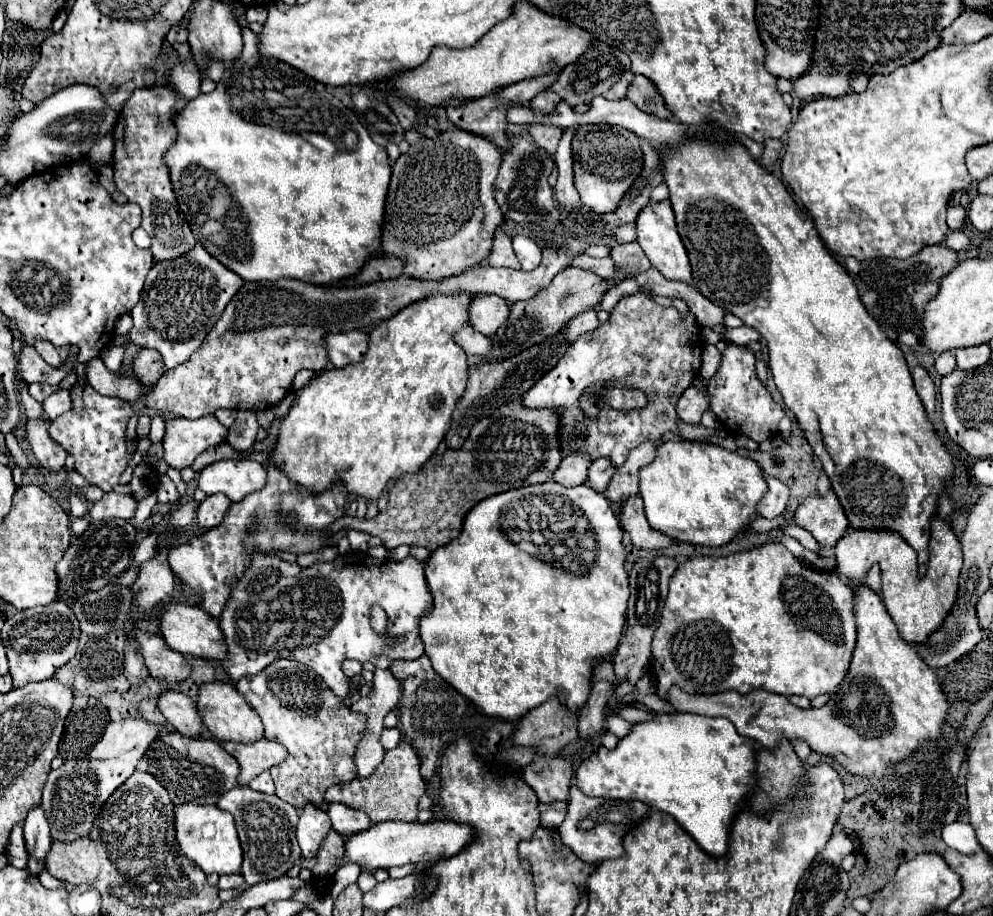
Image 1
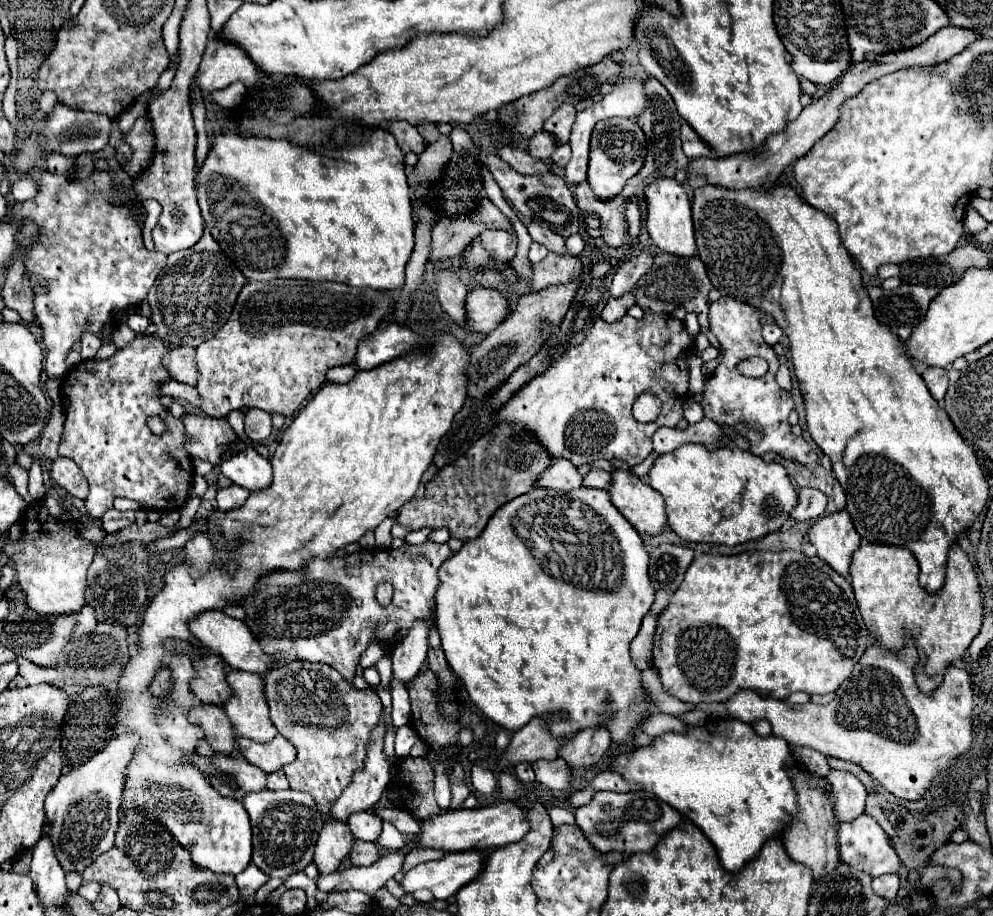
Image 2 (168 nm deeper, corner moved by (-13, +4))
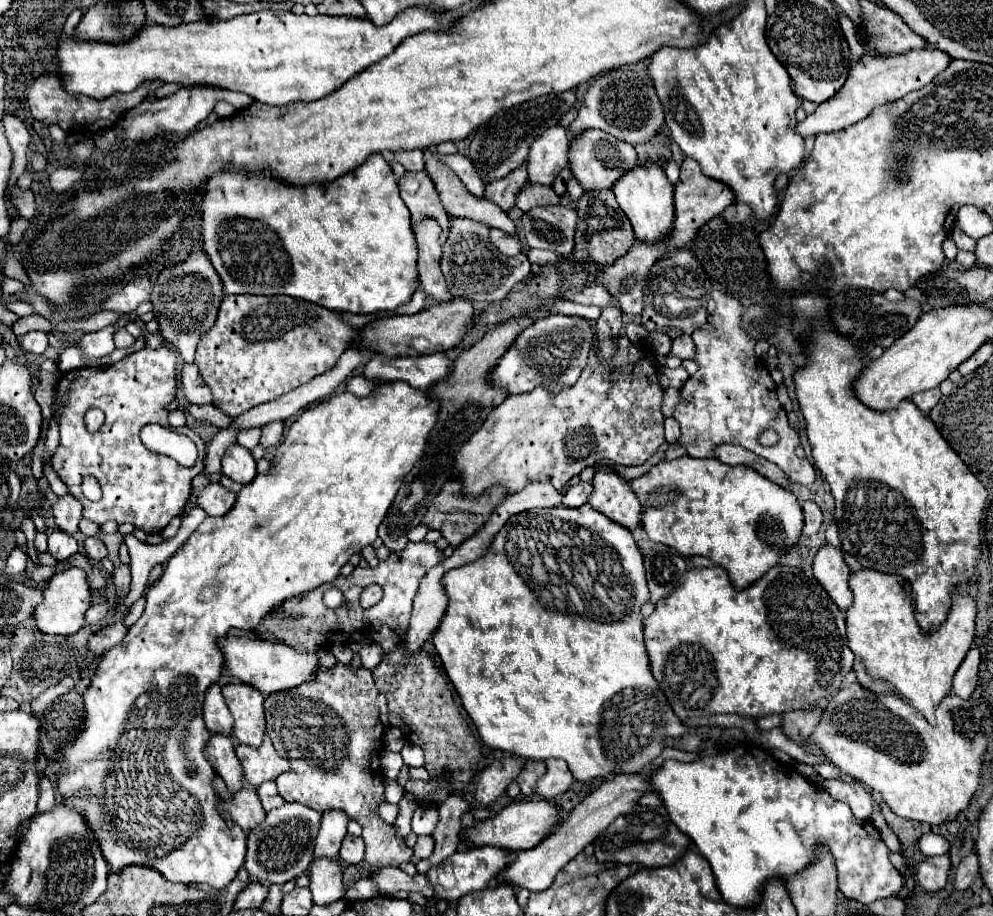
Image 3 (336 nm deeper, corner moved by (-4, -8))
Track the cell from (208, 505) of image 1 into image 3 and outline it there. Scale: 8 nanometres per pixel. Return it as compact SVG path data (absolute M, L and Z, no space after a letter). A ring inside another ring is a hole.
M209 484L199 492L199 506L209 514L209 516L225 516L233 504L235 504L235 492L223 488L221 484Z

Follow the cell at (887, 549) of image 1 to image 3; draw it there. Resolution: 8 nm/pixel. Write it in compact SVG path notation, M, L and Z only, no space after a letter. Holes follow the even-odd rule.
M859 570L849 578L853 592L853 606L847 610L847 640L855 654L853 670L857 682L875 692L879 682L897 692L897 696L909 700L929 724L935 724L935 708L951 692L951 682L965 660L975 638L975 602L967 594L953 594L953 606L949 618L939 630L925 636L913 616L913 604L909 592L903 588L903 580L893 574L877 570Z

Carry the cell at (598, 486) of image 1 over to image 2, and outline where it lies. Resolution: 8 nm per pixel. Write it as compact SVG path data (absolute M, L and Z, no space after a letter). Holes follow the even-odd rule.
M592 468L586 476L584 476L584 486L590 486L590 488L608 488L610 486L610 480L612 480L612 474L606 472L606 470L598 470L598 468Z

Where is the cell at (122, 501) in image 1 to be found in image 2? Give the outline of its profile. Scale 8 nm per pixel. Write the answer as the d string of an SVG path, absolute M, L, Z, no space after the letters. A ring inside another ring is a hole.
M110 508L104 516L102 516L102 528L106 532L118 532L126 526L130 526L134 522L134 510L126 510L126 512L120 512L116 508Z

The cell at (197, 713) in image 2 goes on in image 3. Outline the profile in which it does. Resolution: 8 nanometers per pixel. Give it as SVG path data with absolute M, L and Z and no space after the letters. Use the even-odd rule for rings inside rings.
M211 734L209 744L205 748L205 758L211 762L211 766L223 778L223 782L227 784L227 788L231 792L241 790L243 772L241 772L241 762L235 756L231 738L225 738L225 736L219 736L219 734Z

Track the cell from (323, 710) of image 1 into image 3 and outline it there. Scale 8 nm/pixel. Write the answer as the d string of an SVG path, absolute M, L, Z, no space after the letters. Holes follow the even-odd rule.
M337 662L331 670L319 672L319 674L317 674L317 680L313 680L313 682L309 682L309 684L301 684L299 688L291 688L291 690L285 690L285 692L269 694L269 696L265 698L265 716L267 716L267 734L269 734L269 738L273 740L275 750L277 750L281 756L285 756L285 758L289 760L289 764L291 764L291 772L281 774L281 776L275 780L281 798L283 798L285 802L299 802L299 804L305 804L305 806L309 806L309 808L313 808L313 810L319 810L319 812L341 810L341 812L347 814L347 818L359 822L361 828L363 828L361 838L365 840L365 860L367 860L367 864L371 866L373 872L379 872L379 870L385 868L385 866L399 866L399 864L403 864L403 862L409 862L411 856L413 856L413 850L405 844L405 840L395 832L393 826L389 826L389 824L383 822L383 818L381 818L379 812L377 812L377 806L379 806L381 802L385 802L385 788L383 788L383 782L381 782L381 770L379 770L379 766L377 766L377 776L375 776L375 750L381 748L383 732L389 728L389 722L387 722L387 702L385 702L383 694L375 688L371 670L367 670L367 668L363 668L363 666L357 668L357 670L353 670L351 664L341 664L341 662Z

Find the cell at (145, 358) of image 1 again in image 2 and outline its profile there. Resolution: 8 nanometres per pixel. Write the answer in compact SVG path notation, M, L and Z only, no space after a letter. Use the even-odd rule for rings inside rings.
M190 346L170 348L166 352L166 356L162 358L162 364L172 374L172 380L178 380L178 382L184 382L190 386L196 384L198 370L196 370L196 362L194 362L194 348L190 348Z

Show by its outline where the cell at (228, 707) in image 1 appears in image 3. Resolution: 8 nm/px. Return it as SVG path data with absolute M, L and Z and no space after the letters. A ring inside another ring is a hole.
M241 682L223 686L223 696L235 718L233 738L241 744L257 748L263 742L265 734L265 712L263 712L265 696L257 688Z

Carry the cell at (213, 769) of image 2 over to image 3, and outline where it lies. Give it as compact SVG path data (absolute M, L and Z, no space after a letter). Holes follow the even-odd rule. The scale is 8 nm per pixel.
M241 788L237 794L233 794L231 802L221 802L221 814L225 820L237 824L245 834L257 828L257 824L261 824L265 818L257 792L249 788Z

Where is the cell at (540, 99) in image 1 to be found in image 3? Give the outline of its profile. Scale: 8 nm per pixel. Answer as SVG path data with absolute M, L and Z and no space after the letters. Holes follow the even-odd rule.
M563 126L547 128L533 144L527 160L527 182L551 186L557 174L567 166L569 134Z

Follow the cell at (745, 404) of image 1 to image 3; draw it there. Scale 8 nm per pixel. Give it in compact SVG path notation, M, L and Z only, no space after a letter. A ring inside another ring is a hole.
M712 290L711 297L717 302L711 320L715 332L691 334L695 342L693 360L699 370L681 386L681 398L673 412L673 418L681 426L681 446L685 446L687 456L695 458L713 458L713 450L719 444L743 446L777 464L791 482L811 486L815 480L815 468L807 460L795 456L795 448L801 444L799 432L789 426L787 414L775 394L775 382L771 380L763 360L753 352L753 338L741 330L743 308L739 300L719 290ZM765 428L773 428L779 434L777 446L765 448L757 442L757 436Z

